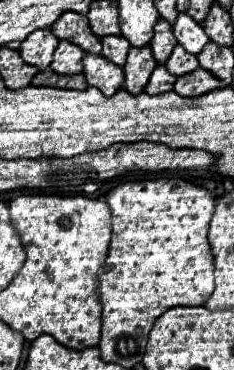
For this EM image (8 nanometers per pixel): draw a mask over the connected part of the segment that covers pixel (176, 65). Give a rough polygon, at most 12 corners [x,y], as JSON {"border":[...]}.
{"border":[[175,46],[165,68],[175,74],[189,74],[199,68],[193,54]]}

